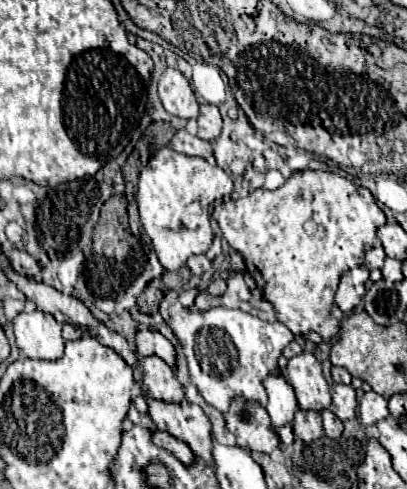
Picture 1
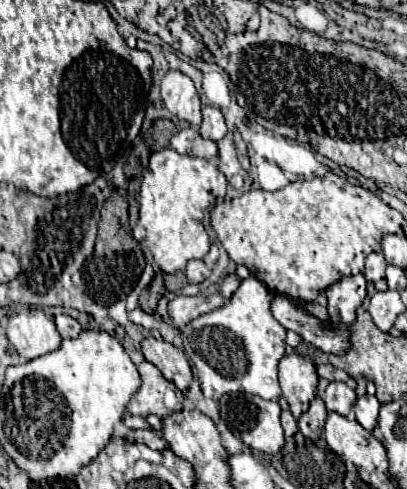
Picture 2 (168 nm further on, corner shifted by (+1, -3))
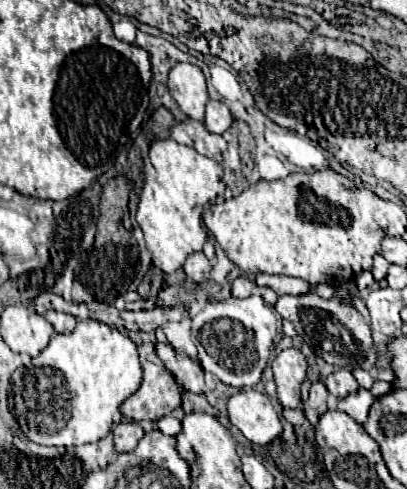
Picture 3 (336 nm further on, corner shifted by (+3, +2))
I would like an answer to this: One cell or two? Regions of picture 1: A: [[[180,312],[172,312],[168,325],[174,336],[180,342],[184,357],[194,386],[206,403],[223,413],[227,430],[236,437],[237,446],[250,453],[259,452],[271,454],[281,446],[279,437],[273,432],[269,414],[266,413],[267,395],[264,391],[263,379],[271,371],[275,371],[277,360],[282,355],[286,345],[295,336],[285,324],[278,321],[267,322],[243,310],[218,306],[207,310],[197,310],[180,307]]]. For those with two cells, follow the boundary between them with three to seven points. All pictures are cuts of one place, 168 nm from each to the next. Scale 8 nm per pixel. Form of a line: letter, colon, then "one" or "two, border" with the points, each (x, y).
A: two, border (264, 407), (237, 397), (223, 413)

